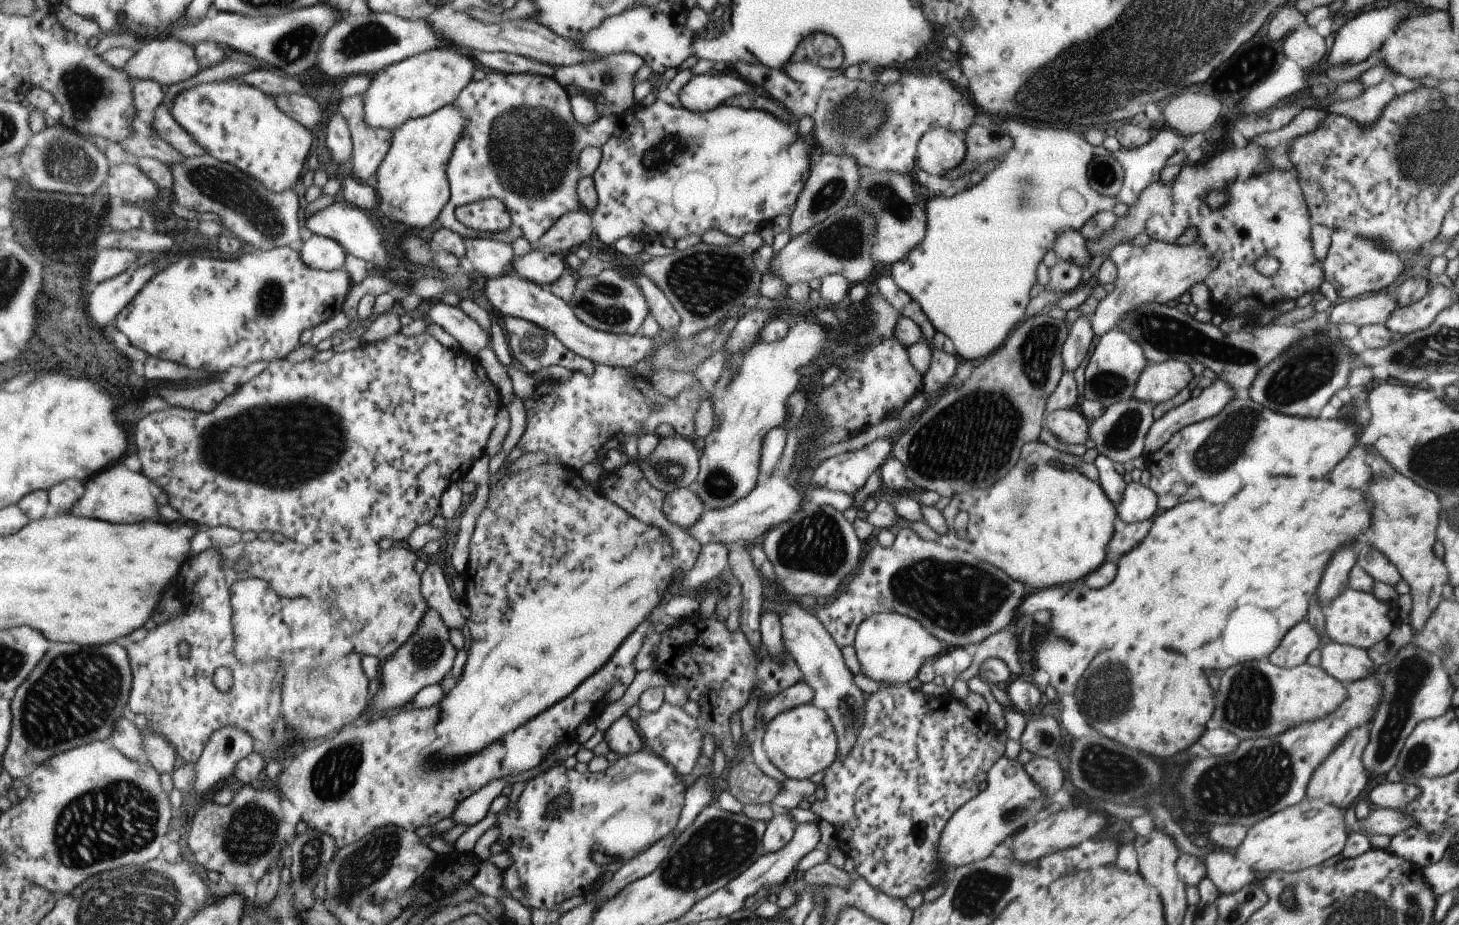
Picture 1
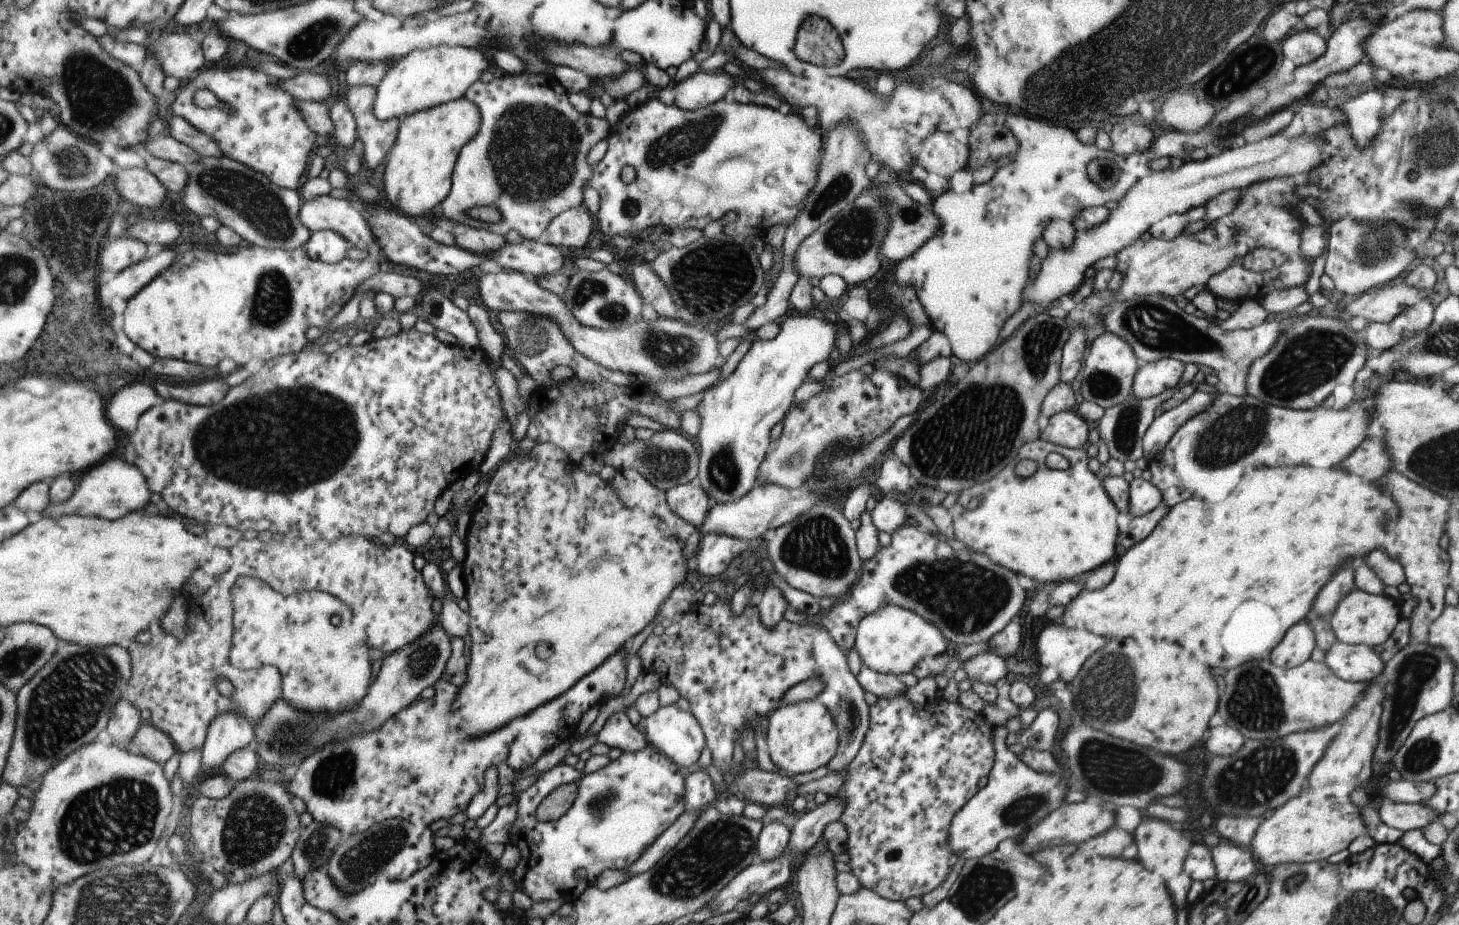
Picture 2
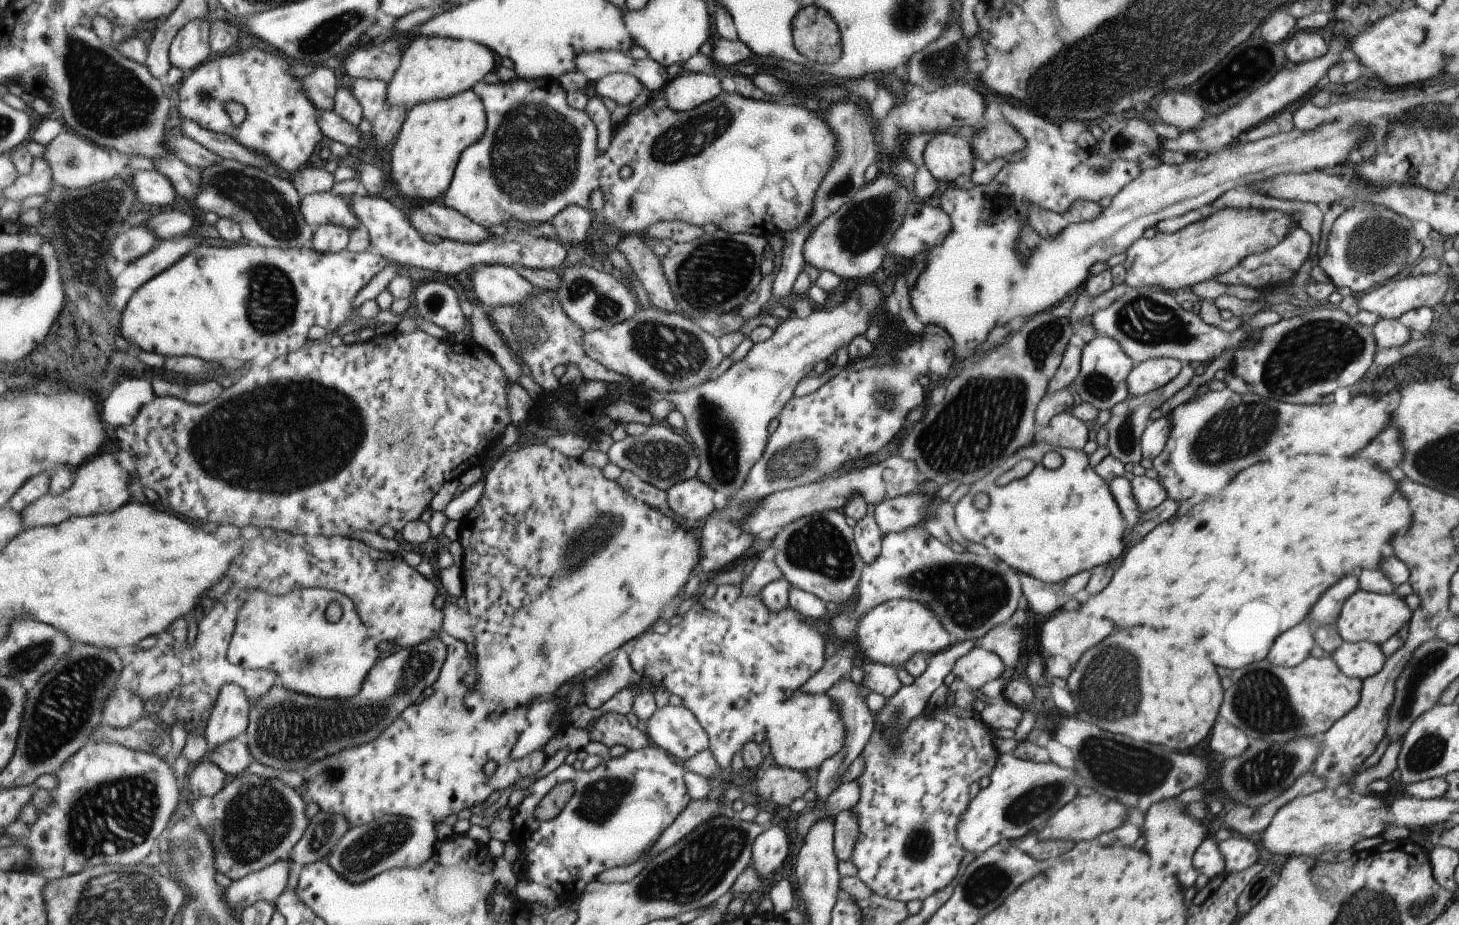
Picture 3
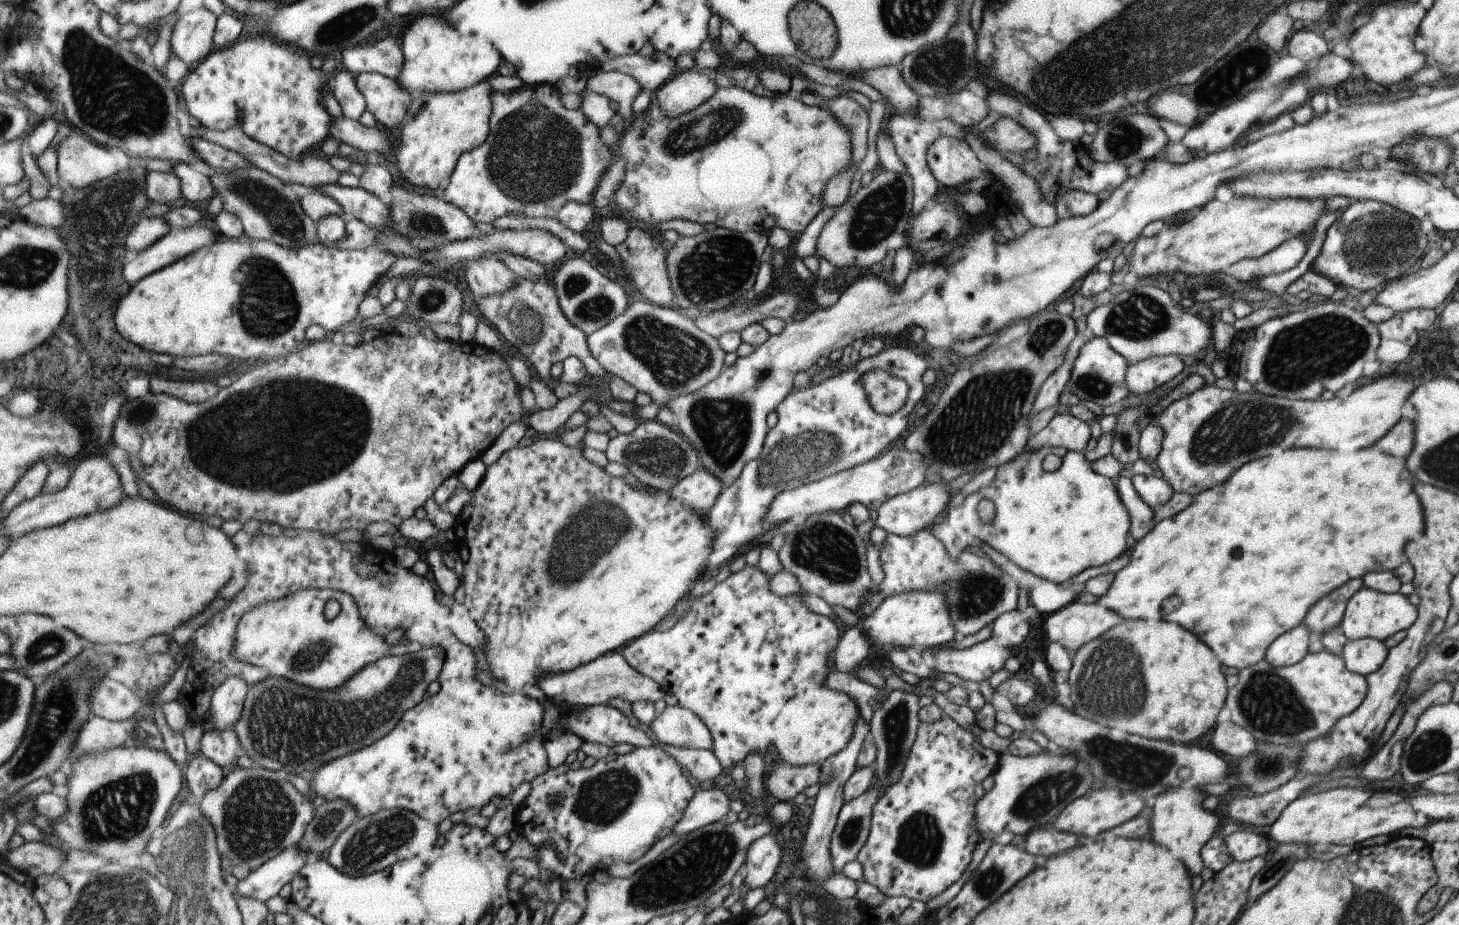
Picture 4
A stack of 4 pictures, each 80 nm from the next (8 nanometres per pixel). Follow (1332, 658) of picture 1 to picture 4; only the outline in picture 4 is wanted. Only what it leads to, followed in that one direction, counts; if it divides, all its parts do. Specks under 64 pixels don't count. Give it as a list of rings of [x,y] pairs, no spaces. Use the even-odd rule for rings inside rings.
[[[1366,637],[1347,641],[1339,656],[1347,671],[1366,677],[1384,664],[1387,654],[1388,650],[1381,641]]]

